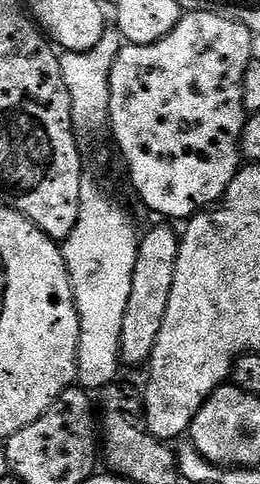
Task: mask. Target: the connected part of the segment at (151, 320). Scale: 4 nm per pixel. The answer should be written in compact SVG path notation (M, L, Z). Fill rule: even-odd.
M156 223L148 234L139 238L138 259L134 263L134 283L130 287L130 303L126 303L126 319L122 319L120 360L125 366L143 366L154 351L162 319L166 319L166 303L174 287L174 271L180 254L181 234L168 223ZM169 225L169 226L168 226Z

